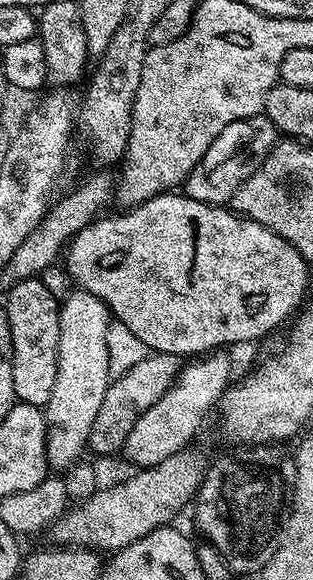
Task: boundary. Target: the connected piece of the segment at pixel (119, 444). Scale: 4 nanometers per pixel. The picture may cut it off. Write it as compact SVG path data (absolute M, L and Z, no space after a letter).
M150 353L137 366L130 367L125 375L110 381L106 396L102 399L101 410L98 411L94 427L91 428L89 437L91 452L98 453L97 456L100 457L117 454L123 448L130 429L134 427L139 417L175 384L181 368L181 358L172 353Z

